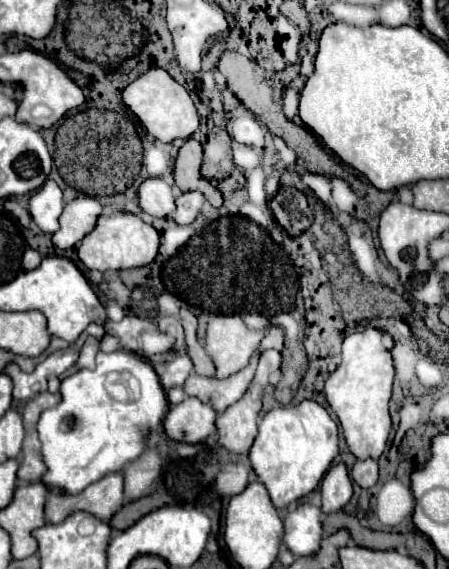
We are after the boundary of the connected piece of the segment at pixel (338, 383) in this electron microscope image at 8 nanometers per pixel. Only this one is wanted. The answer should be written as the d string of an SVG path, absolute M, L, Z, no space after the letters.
M367 327L365 331L357 331L343 341L343 363L325 379L325 395L327 403L337 415L345 441L351 453L357 459L379 459L379 455L387 447L391 417L389 417L389 399L393 385L393 357L391 349L393 339L379 329Z

